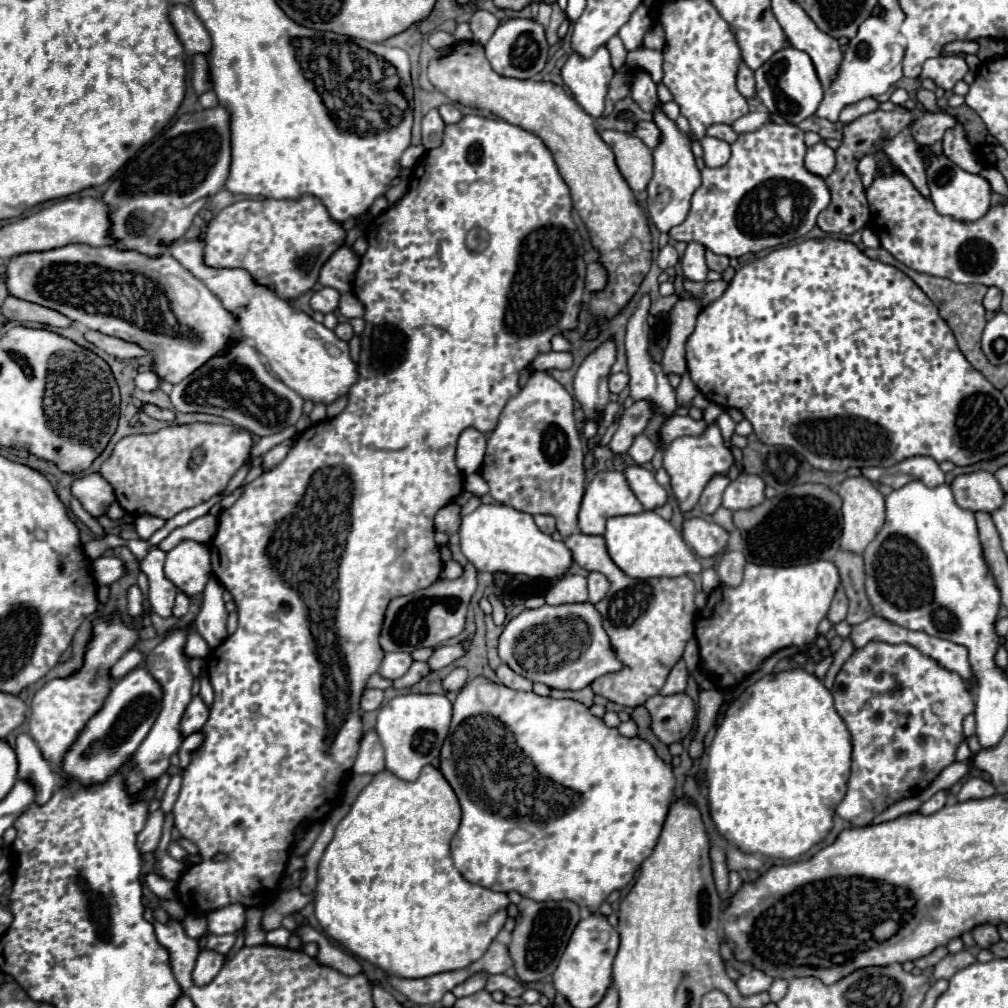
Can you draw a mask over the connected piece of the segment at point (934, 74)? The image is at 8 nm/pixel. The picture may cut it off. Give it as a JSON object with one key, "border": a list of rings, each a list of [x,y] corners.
{"border":[[[956,54],[956,56],[938,56],[938,58],[928,58],[924,62],[920,78],[922,80],[932,78],[944,90],[952,90],[954,84],[958,80],[962,80],[966,72],[968,72],[968,64],[960,54]]]}

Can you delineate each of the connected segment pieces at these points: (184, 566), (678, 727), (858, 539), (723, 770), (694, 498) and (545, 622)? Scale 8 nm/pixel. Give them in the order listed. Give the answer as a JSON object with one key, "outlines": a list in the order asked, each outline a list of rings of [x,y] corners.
{"outlines":[[[[194,540],[180,542],[166,554],[164,574],[188,598],[202,594],[206,582],[212,578],[208,548]]],[[[656,694],[644,704],[652,716],[652,730],[664,742],[682,742],[694,728],[696,710],[694,702],[686,694],[662,696]]],[[[846,478],[838,488],[838,496],[842,498],[842,520],[844,520],[840,548],[846,550],[846,552],[852,552],[852,554],[862,554],[866,550],[866,546],[882,530],[882,524],[884,524],[884,496],[866,478]]],[[[796,668],[796,670],[788,670],[788,672],[780,672],[780,674],[766,674],[762,676],[756,684],[752,684],[750,688],[746,688],[746,692],[728,708],[724,722],[718,726],[716,736],[708,748],[708,762],[705,768],[705,780],[708,782],[708,802],[710,802],[710,816],[712,822],[716,824],[718,832],[728,840],[738,844],[738,848],[744,854],[766,854],[772,858],[782,858],[782,860],[792,860],[798,858],[802,854],[806,854],[812,846],[820,844],[832,830],[834,826],[834,808],[842,802],[844,794],[846,794],[846,786],[848,786],[848,778],[850,778],[850,754],[852,754],[852,738],[850,732],[842,720],[842,716],[836,712],[834,708],[834,700],[830,690],[810,672]]],[[[708,426],[708,430],[702,436],[682,436],[670,442],[668,450],[664,452],[664,468],[672,478],[672,490],[678,498],[682,512],[690,512],[698,502],[708,480],[714,474],[726,474],[732,464],[734,464],[734,456],[724,446],[718,426]]],[[[590,602],[540,606],[512,618],[500,634],[498,654],[516,674],[558,690],[582,690],[604,674],[622,670],[622,662],[602,630],[602,616]]]]}

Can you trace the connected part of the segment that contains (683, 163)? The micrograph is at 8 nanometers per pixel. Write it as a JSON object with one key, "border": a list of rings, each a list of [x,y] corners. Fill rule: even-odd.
{"border":[[[660,108],[652,112],[654,124],[662,134],[662,142],[654,148],[654,178],[648,184],[648,212],[660,232],[668,232],[672,226],[678,226],[686,220],[690,210],[690,198],[700,186],[700,170],[694,164],[694,154],[690,150],[690,140],[674,120],[670,120]]]}

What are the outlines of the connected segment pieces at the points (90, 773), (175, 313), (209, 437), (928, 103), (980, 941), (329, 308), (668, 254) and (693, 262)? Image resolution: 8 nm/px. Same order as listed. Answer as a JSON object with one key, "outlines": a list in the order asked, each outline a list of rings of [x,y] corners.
{"outlines":[[[[142,666],[130,670],[124,678],[120,678],[114,684],[102,710],[90,718],[74,746],[66,752],[64,772],[72,780],[78,780],[80,784],[104,782],[130,760],[130,756],[136,752],[140,742],[150,732],[154,720],[158,718],[160,708],[162,708],[160,682],[154,680],[154,676]]],[[[70,244],[48,252],[30,252],[10,258],[6,268],[6,286],[12,296],[52,308],[88,330],[98,330],[102,334],[140,344],[144,350],[154,354],[156,374],[172,384],[184,380],[212,356],[222,354],[228,340],[238,332],[236,318],[170,254],[150,258],[136,250]]],[[[172,424],[154,434],[132,434],[122,438],[100,474],[114,486],[118,504],[134,514],[152,514],[164,520],[180,510],[192,508],[216,496],[238,468],[244,466],[252,446],[248,430],[224,424]]],[[[918,88],[916,90],[916,100],[928,110],[928,112],[938,112],[938,106],[936,106],[936,96],[934,92],[930,90],[924,90],[924,88]]],[[[978,924],[978,926],[972,928],[970,934],[972,934],[974,942],[976,942],[980,948],[986,948],[986,946],[998,942],[998,938],[1000,938],[994,924]]],[[[322,288],[322,290],[314,292],[314,296],[310,298],[312,310],[318,310],[322,314],[334,312],[338,308],[338,302],[340,302],[340,292],[334,288]]],[[[666,244],[666,246],[660,250],[660,254],[658,254],[658,266],[660,266],[662,270],[666,270],[666,268],[672,268],[676,262],[678,262],[678,252],[676,252],[676,248],[674,248],[672,244]]],[[[690,242],[680,264],[682,264],[682,272],[688,280],[692,280],[692,282],[704,282],[706,280],[708,266],[704,260],[704,246],[702,244]]]]}

